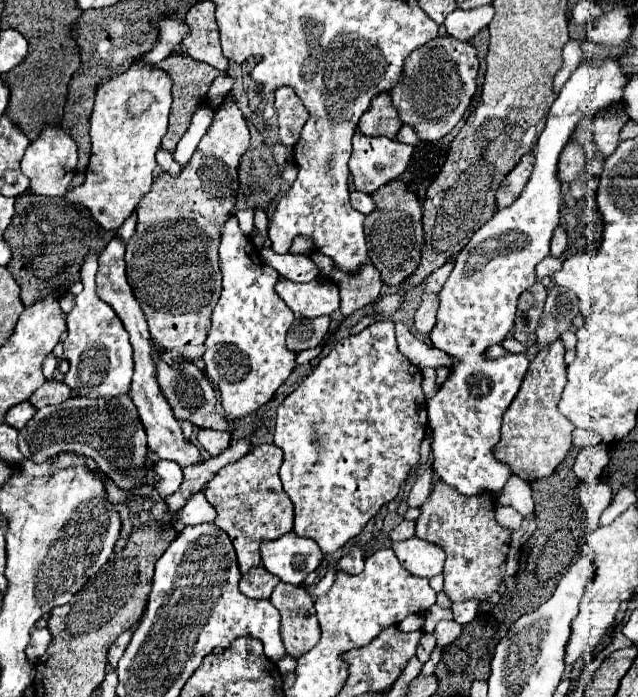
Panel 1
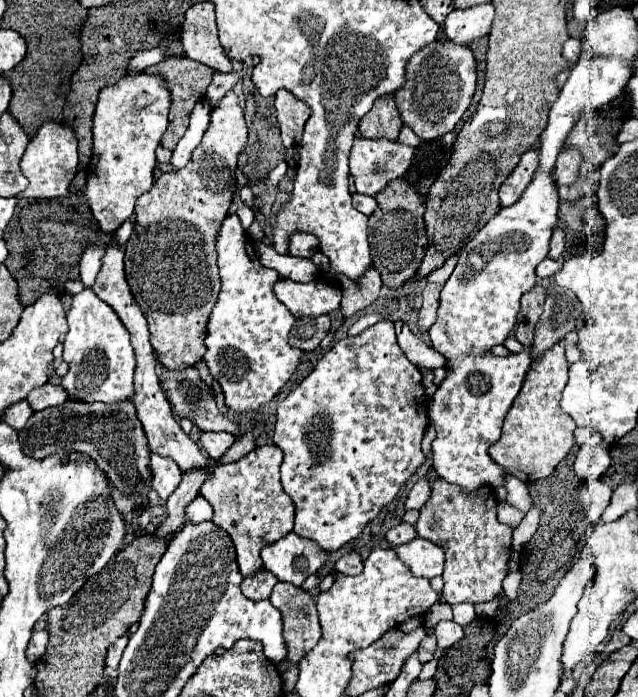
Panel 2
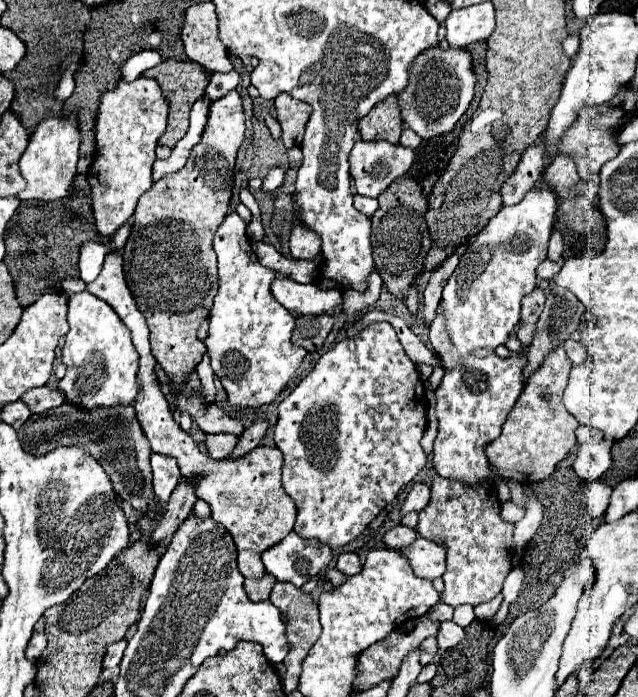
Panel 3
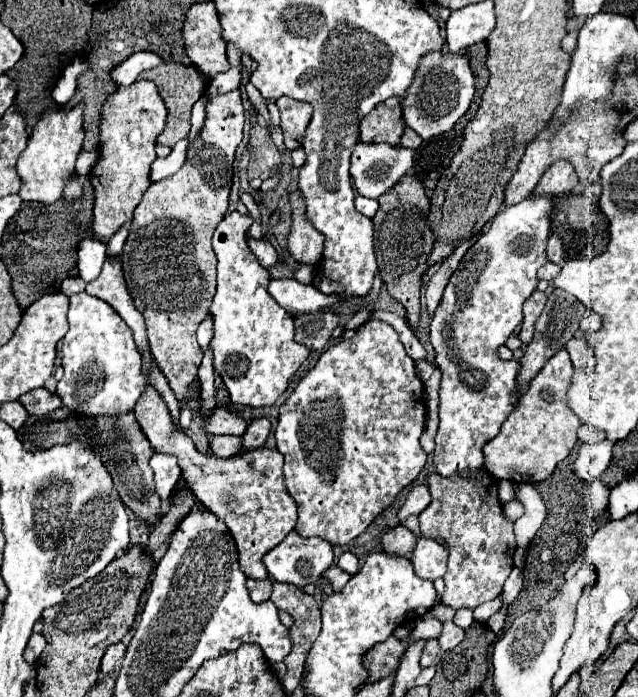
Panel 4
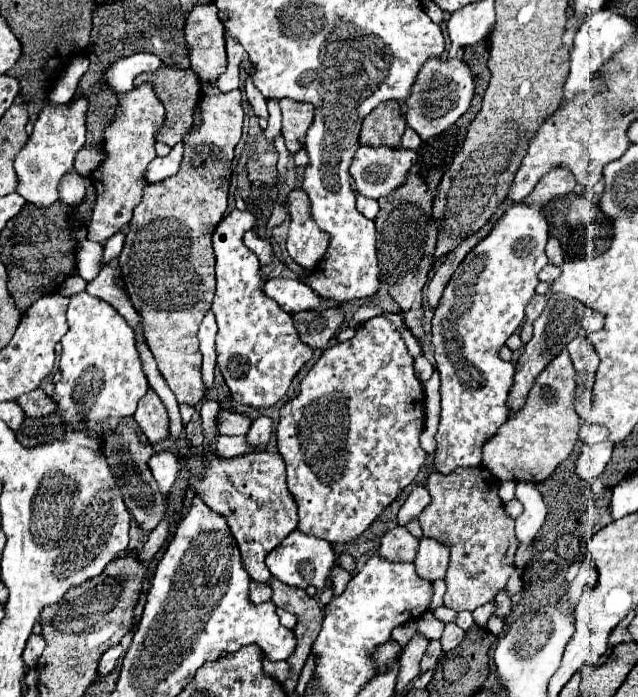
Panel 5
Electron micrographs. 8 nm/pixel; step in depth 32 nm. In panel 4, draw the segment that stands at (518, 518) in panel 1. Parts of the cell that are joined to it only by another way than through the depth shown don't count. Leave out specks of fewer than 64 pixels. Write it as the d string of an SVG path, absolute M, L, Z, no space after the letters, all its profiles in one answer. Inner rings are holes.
M510 500L510 502L504 504L504 514L510 520L518 520L524 514L524 506L518 500Z

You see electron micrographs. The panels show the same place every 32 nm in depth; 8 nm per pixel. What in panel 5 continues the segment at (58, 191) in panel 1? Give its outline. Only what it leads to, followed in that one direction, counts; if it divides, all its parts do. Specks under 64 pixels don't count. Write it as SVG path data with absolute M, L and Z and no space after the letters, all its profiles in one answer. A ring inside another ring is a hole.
M84 96L74 98L68 104L44 106L34 122L34 132L24 148L16 154L14 168L18 174L18 194L22 194L34 206L48 208L58 200L58 182L62 180L62 174L74 166L74 154L86 142L86 112L88 100Z

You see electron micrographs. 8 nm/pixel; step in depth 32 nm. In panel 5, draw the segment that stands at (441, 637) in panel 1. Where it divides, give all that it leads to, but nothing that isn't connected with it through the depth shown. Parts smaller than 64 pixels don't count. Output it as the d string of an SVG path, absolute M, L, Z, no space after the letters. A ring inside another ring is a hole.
M446 624L446 630L444 630L442 638L440 638L444 652L456 648L462 642L462 638L464 638L464 630L462 628L458 628L456 624Z

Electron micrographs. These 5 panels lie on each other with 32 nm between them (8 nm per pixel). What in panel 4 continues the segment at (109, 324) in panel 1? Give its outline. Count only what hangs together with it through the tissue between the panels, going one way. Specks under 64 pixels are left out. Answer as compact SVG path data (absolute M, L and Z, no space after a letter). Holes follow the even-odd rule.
M82 240L78 246L78 270L84 282L94 280L106 260L106 246L98 240ZM80 292L70 296L68 308L70 330L62 338L64 376L56 386L56 394L74 416L120 416L132 412L138 398L146 390L142 374L142 356L134 344L132 330L110 308L110 304Z

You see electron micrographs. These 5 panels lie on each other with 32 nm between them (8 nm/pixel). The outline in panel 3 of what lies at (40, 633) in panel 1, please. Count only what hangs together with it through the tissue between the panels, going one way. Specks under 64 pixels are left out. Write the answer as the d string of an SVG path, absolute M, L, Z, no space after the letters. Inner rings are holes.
M34 632L30 642L28 642L28 648L26 648L26 658L30 662L36 662L36 658L44 652L46 648L46 634L44 632Z

